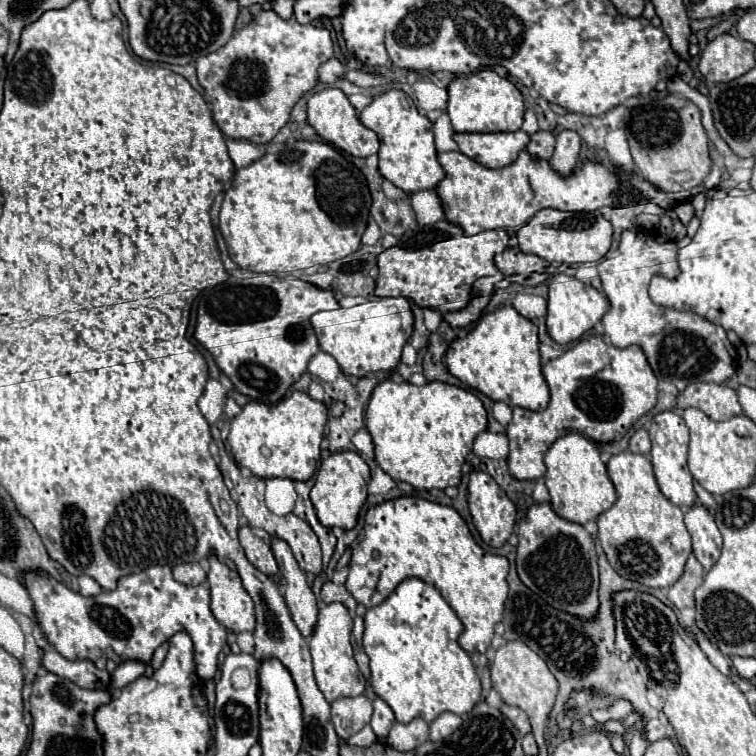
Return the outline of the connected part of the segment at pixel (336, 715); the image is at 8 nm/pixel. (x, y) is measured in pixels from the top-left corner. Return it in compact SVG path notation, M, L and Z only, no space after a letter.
M365 696L339 698L331 704L331 718L335 724L335 732L341 740L347 740L355 732L359 732L365 724L369 724L371 714L373 706Z

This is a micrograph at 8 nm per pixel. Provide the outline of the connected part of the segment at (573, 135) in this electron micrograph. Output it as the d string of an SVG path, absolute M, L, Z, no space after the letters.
M563 130L557 134L557 146L549 162L561 176L569 176L577 166L579 150L581 150L581 136L573 130Z

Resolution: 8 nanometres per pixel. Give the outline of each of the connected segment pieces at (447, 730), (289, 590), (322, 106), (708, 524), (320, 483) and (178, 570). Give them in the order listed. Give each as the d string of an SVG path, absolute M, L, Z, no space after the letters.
M443 712L439 718L435 718L429 724L429 740L431 742L439 742L439 740L451 736L459 726L461 726L461 718L457 714Z
M271 538L271 548L275 554L275 560L279 564L279 584L283 590L283 598L287 602L287 608L291 612L291 618L299 632L309 638L313 634L317 624L317 600L311 592L305 572L299 568L297 560L291 554L291 548L285 540Z
M325 88L321 92L315 92L307 102L307 118L309 118L309 124L317 130L317 134L325 142L345 150L347 154L367 158L367 156L371 156L371 154L375 154L379 150L377 134L361 124L361 120L357 116L355 108L351 106L349 98L339 88Z
M693 506L685 514L685 526L693 538L693 554L703 566L705 572L709 572L717 558L721 556L721 532L715 524L713 514L703 506Z
M335 452L321 462L315 484L311 488L311 502L315 506L317 518L327 528L355 528L361 506L367 500L367 482L371 480L371 472L367 462L357 452Z
M189 562L189 564L177 564L173 568L173 578L181 584L197 586L197 584L203 584L207 580L207 574L203 572L203 568L197 562Z

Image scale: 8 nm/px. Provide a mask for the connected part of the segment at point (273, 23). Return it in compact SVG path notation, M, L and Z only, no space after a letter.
M263 10L221 50L201 56L195 68L219 130L229 138L267 144L289 122L295 102L317 84L317 70L331 56L333 42L321 24L301 26L295 18L281 20L273 10Z

